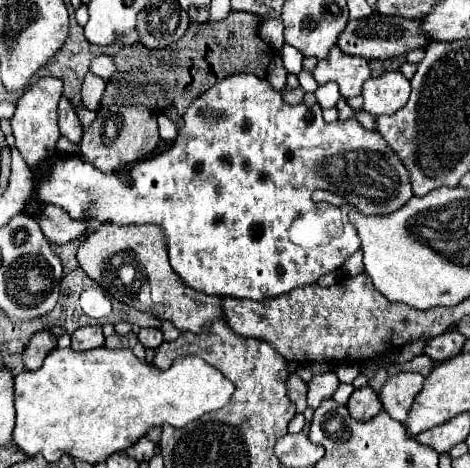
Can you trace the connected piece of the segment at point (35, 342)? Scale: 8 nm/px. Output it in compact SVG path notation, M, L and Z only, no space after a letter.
M50 331L34 333L30 343L24 349L24 365L26 365L26 369L30 369L30 371L40 369L40 365L44 363L44 357L54 347L56 347L56 335L52 335Z

